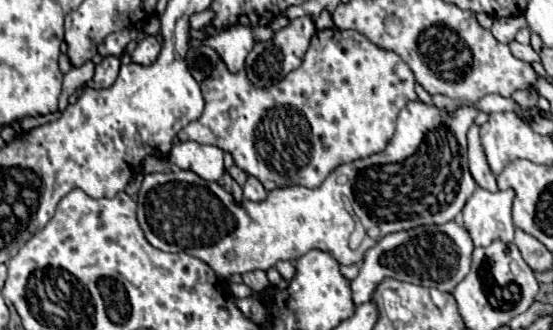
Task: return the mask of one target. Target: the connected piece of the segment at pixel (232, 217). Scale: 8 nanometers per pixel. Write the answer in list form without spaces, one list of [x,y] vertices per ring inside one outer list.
[[[409,102],[409,104],[399,112],[399,116],[397,116],[397,130],[395,130],[393,138],[389,140],[389,146],[387,146],[383,152],[373,154],[373,156],[369,156],[369,158],[365,158],[365,160],[355,160],[355,162],[349,162],[349,164],[339,166],[339,168],[333,170],[333,172],[323,180],[323,184],[321,184],[319,188],[315,188],[315,190],[305,188],[305,186],[277,188],[277,190],[269,192],[267,200],[263,200],[261,204],[257,204],[257,202],[251,204],[251,214],[247,214],[243,206],[239,206],[237,202],[233,202],[233,196],[227,194],[217,182],[207,182],[207,180],[199,178],[195,172],[189,172],[189,170],[169,170],[169,172],[145,174],[143,186],[141,186],[139,194],[137,194],[137,222],[139,222],[141,230],[143,230],[145,238],[147,238],[147,242],[149,242],[151,246],[155,246],[155,248],[159,248],[159,250],[163,250],[163,252],[175,252],[175,248],[177,248],[177,250],[183,250],[183,252],[189,252],[191,256],[197,256],[197,258],[201,258],[203,262],[207,262],[207,264],[217,272],[219,278],[227,278],[227,276],[231,276],[231,274],[245,274],[245,272],[251,272],[251,270],[267,270],[267,268],[273,268],[277,260],[297,260],[297,258],[301,258],[303,254],[307,254],[307,252],[313,250],[313,248],[323,250],[323,252],[329,252],[339,264],[359,264],[359,262],[363,262],[365,252],[373,246],[373,240],[371,240],[369,236],[365,236],[357,250],[351,250],[351,248],[349,248],[349,236],[351,236],[351,232],[355,230],[357,222],[359,222],[365,230],[369,230],[371,226],[379,226],[379,228],[381,228],[381,234],[391,234],[391,232],[399,232],[399,230],[409,230],[409,228],[413,228],[413,226],[445,224],[445,222],[453,220],[453,218],[461,212],[461,208],[465,206],[467,198],[475,192],[477,184],[473,184],[473,178],[469,176],[469,166],[467,166],[467,142],[455,142],[455,136],[447,136],[447,124],[473,124],[475,116],[477,116],[477,110],[471,108],[471,106],[459,106],[457,112],[447,114],[447,112],[441,112],[437,106],[427,106],[427,104],[423,104],[423,102]]]

